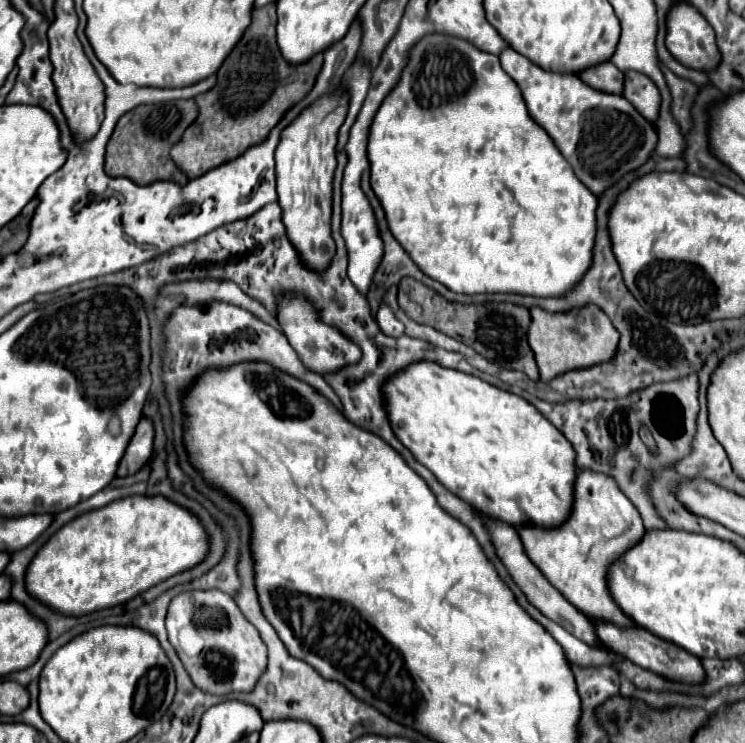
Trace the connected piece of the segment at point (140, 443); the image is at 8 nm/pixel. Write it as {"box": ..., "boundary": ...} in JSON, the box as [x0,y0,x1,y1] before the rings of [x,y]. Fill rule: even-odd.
{"box":[119,417,155,477],"boundary":[[[143,417],[137,425],[137,431],[125,451],[125,457],[119,463],[119,477],[125,475],[133,475],[135,471],[139,471],[153,455],[153,441],[155,441],[155,429],[153,429],[153,421],[149,417]]]}

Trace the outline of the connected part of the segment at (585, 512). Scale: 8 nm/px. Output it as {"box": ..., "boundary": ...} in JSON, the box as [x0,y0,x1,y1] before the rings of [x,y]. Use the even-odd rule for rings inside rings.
{"box":[519,469,645,627],"boundary":[[[577,469],[575,505],[569,521],[557,529],[539,529],[533,525],[523,527],[519,535],[527,557],[571,605],[575,605],[585,615],[601,615],[601,619],[621,623],[621,627],[637,627],[627,619],[625,611],[617,609],[617,603],[613,603],[609,597],[607,573],[609,567],[625,551],[629,551],[629,547],[643,539],[645,527],[641,523],[639,511],[633,507],[633,503],[629,503],[613,477]]]}

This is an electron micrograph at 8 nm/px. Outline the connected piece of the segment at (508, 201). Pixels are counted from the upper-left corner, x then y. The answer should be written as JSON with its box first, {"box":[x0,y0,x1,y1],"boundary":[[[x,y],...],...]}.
{"box":[367,37,597,297],"boundary":[[[423,37],[417,47],[413,47],[411,61],[405,67],[401,81],[389,93],[375,115],[369,131],[367,153],[371,161],[371,187],[385,209],[389,229],[393,225],[393,237],[401,243],[401,247],[405,247],[409,257],[417,263],[417,267],[421,267],[421,271],[425,271],[425,275],[437,279],[453,293],[517,293],[531,297],[561,297],[573,291],[573,287],[581,281],[581,275],[585,275],[585,271],[589,271],[589,267],[593,265],[597,197],[577,179],[565,157],[557,151],[553,139],[529,117],[517,83],[513,83],[513,79],[509,79],[509,75],[503,71],[497,55],[477,51],[477,47],[457,37]]]}

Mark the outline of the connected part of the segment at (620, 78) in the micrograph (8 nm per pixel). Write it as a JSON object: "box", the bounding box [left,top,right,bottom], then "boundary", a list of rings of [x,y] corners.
{"box":[581,61,625,95],"boundary":[[[609,61],[583,71],[581,79],[587,85],[591,85],[593,89],[597,89],[597,91],[605,91],[605,93],[613,93],[613,95],[623,95],[625,75],[617,67],[613,67],[613,63],[609,63]]]}

